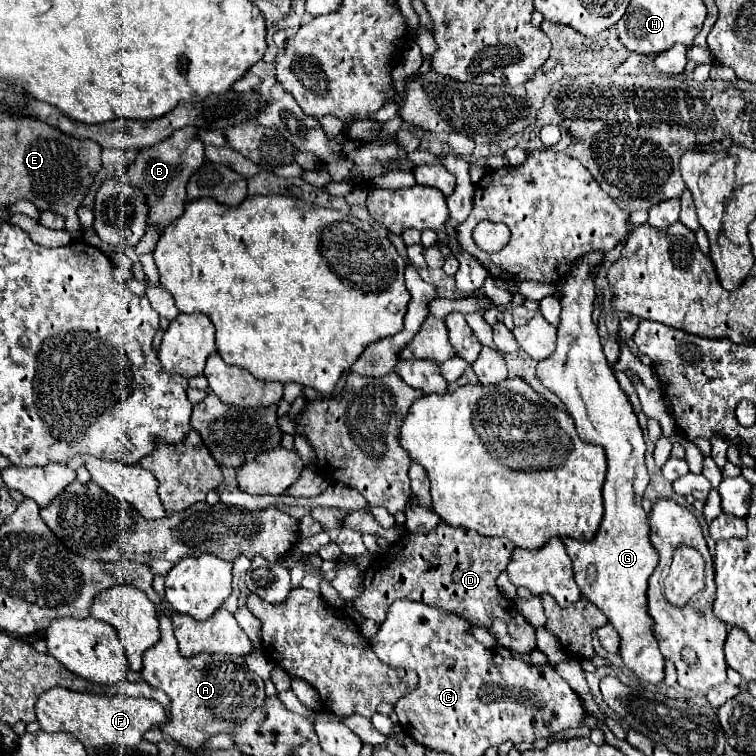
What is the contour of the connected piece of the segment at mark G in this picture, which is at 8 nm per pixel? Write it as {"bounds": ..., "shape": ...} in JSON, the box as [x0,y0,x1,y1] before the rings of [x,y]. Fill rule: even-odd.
{"bounds":[536,254,664,684],"shape":[[[586,254],[576,262],[576,266],[570,270],[570,276],[560,284],[564,298],[562,298],[562,314],[560,314],[560,326],[558,326],[558,346],[556,352],[538,362],[536,366],[536,376],[542,382],[544,388],[554,392],[566,406],[568,414],[572,416],[578,436],[588,442],[588,444],[600,444],[604,446],[606,458],[608,458],[608,474],[606,474],[606,484],[604,484],[604,518],[602,524],[596,532],[596,536],[588,542],[580,540],[568,540],[564,538],[564,546],[574,562],[574,572],[576,572],[576,584],[582,590],[582,596],[588,598],[592,604],[596,604],[608,622],[616,626],[620,634],[620,656],[624,664],[642,680],[650,684],[658,684],[664,680],[664,656],[660,654],[660,648],[656,646],[656,638],[652,634],[652,618],[648,618],[646,612],[646,586],[652,570],[656,568],[656,552],[652,550],[652,544],[648,542],[648,514],[642,510],[642,494],[648,486],[648,470],[644,464],[644,452],[646,444],[642,438],[642,430],[638,424],[638,418],[632,410],[630,400],[618,386],[614,372],[610,364],[606,362],[606,356],[602,352],[602,344],[598,338],[596,324],[592,322],[592,310],[594,310],[594,298],[596,298],[596,286],[592,280],[592,266],[602,262],[604,254]]]}

